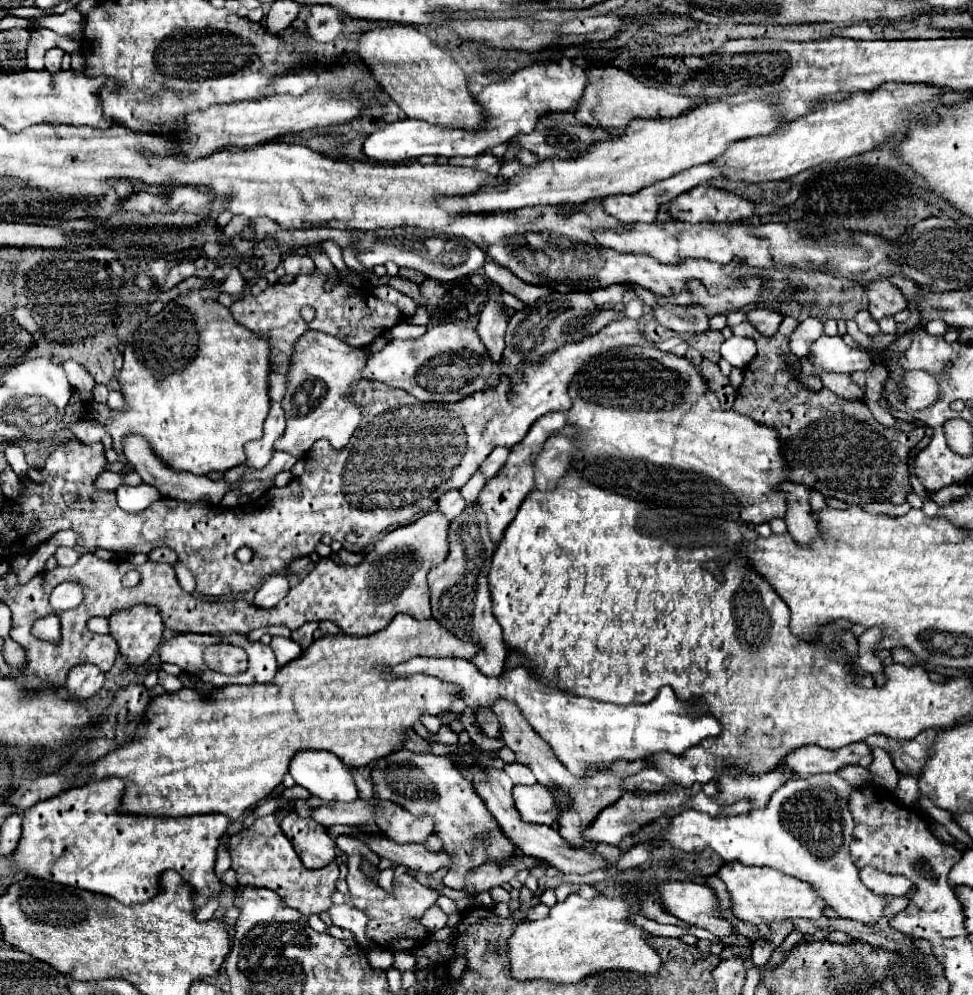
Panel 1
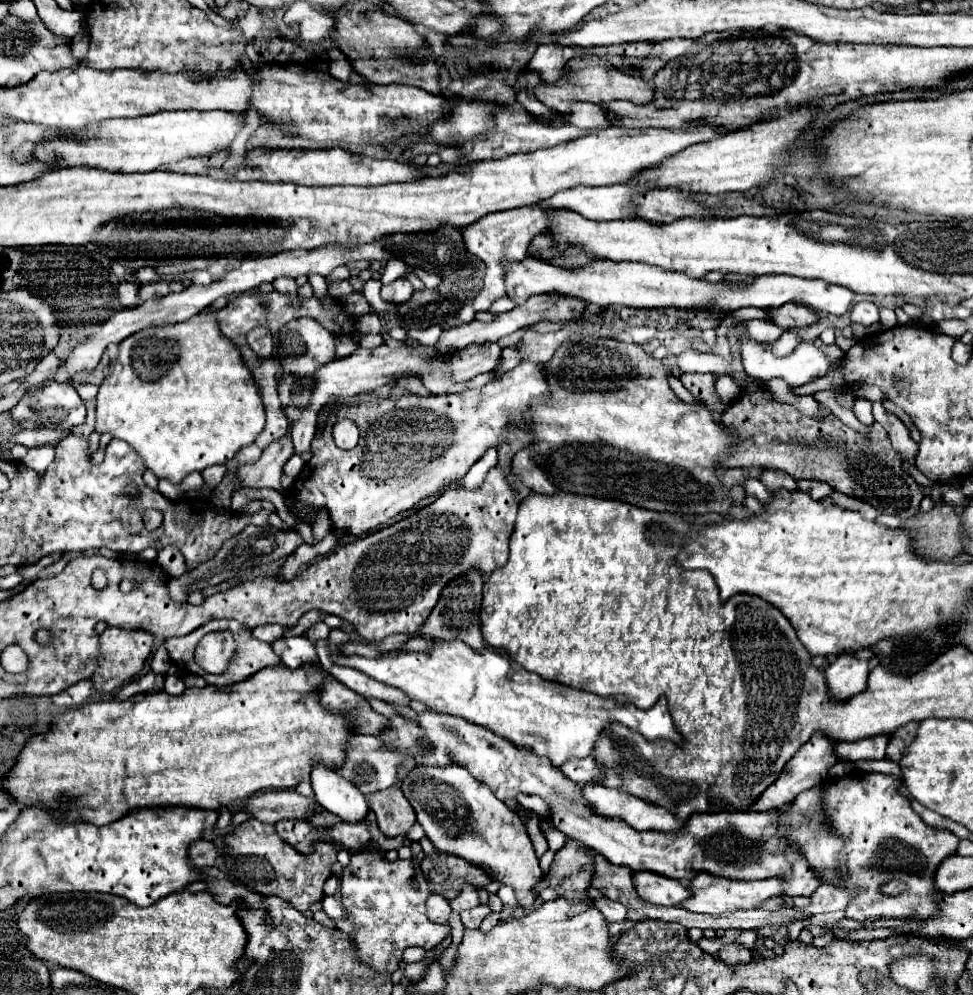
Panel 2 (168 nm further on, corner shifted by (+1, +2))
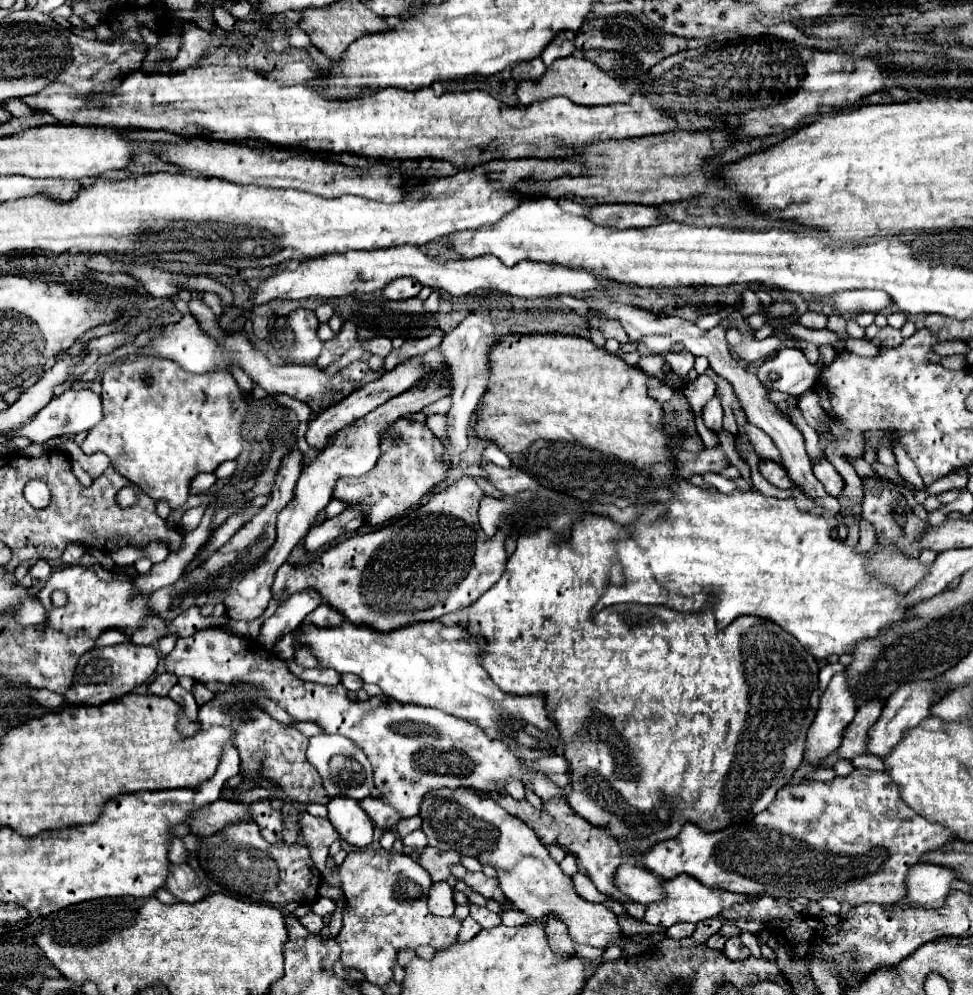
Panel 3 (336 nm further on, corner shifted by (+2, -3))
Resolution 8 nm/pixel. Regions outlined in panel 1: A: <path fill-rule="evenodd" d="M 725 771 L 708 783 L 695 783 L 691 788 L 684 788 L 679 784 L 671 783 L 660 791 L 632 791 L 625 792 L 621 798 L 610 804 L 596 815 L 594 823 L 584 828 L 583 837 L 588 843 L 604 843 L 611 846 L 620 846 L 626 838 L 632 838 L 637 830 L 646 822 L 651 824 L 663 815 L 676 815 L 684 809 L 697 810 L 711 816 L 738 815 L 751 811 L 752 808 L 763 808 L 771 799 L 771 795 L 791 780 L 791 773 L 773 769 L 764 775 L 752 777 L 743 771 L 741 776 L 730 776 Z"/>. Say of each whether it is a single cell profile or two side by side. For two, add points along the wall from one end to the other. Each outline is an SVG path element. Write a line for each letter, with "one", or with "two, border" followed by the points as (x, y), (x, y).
A: one

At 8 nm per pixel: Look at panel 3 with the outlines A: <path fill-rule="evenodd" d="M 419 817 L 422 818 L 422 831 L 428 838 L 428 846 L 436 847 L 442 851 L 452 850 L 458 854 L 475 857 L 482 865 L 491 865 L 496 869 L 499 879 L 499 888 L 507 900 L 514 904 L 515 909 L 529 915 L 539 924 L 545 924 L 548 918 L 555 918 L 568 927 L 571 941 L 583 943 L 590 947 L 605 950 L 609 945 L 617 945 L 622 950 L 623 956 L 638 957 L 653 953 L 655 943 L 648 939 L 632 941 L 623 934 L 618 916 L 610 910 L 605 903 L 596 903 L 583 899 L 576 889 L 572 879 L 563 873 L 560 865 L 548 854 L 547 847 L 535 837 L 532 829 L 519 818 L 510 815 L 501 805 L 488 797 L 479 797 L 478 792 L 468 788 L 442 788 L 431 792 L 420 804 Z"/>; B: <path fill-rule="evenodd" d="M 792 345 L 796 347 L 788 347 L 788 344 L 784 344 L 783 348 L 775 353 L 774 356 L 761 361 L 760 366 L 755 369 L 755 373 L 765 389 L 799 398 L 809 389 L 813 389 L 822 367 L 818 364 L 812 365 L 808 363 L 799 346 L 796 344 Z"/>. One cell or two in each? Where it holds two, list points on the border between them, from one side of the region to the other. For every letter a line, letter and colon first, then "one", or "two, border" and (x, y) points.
A: one
B: one

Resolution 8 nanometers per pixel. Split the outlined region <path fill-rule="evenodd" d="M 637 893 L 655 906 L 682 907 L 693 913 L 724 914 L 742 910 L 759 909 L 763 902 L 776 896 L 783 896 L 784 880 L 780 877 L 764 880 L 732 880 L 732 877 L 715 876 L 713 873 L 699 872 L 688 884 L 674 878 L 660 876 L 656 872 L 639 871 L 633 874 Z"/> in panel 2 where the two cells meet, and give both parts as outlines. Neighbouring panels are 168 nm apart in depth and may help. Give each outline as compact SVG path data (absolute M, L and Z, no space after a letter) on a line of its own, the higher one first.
M635 872L633 881L636 883L637 893L655 906L682 907L694 893L688 884L660 876L656 872Z
M699 872L688 882L694 891L693 896L683 903L682 908L693 913L724 914L742 910L759 909L763 902L776 896L783 896L784 880L780 877L765 878L764 880L732 880L732 877L715 876L713 873Z

